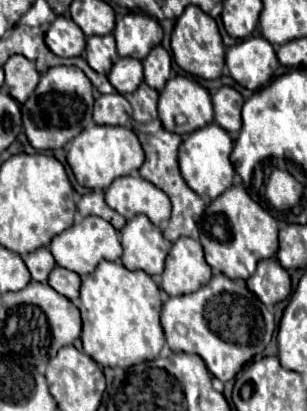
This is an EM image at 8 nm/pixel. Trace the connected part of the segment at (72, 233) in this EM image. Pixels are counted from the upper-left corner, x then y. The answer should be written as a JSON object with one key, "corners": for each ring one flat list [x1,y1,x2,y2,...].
{"corners":[[86,217,82,223,72,225,64,233,56,235,50,243,50,253,56,259,56,265,70,269,78,275,88,275,96,269,100,261,118,261,122,257,122,245,118,239,118,231,100,217]]}

